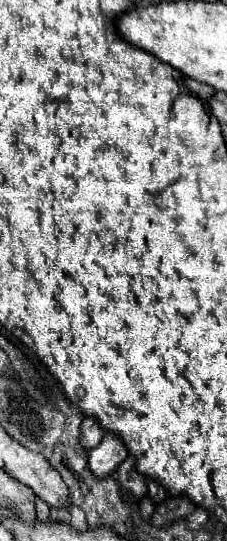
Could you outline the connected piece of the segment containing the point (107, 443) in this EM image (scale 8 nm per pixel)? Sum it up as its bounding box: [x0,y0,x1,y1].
[87,434,127,478]

